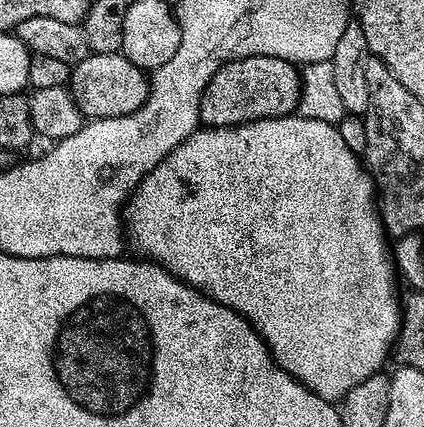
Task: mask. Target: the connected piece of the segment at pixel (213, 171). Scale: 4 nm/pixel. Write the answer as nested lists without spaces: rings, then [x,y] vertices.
[[[291,115],[249,121],[247,125],[230,125],[227,129],[199,128],[188,139],[181,141],[134,188],[130,200],[124,206],[124,233],[129,240],[130,237],[134,240],[135,247],[142,252],[139,254],[167,269],[185,285],[198,289],[224,307],[240,314],[262,336],[281,369],[288,371],[288,375],[301,381],[304,387],[308,387],[325,401],[341,402],[348,391],[356,387],[356,383],[379,372],[386,356],[389,353],[391,356],[395,348],[400,328],[400,297],[394,294],[396,269],[388,252],[388,237],[383,230],[380,209],[376,204],[374,178],[360,160],[359,154],[348,151],[344,139],[340,139],[337,124]]]

